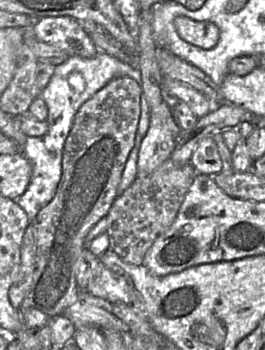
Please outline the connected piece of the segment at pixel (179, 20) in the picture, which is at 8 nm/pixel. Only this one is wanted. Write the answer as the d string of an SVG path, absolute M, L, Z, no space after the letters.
M177 16L174 25L183 40L202 49L212 49L219 41L220 30L212 22L194 21L186 16Z

